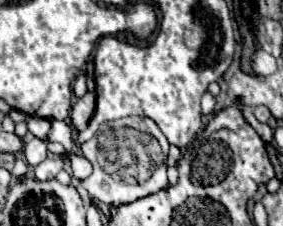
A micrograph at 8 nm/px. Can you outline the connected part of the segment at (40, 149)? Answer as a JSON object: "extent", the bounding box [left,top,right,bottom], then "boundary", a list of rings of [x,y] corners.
{"extent":[25,137,47,167],"boundary":[[[29,137],[29,141],[25,143],[25,157],[31,167],[45,161],[47,159],[47,141],[39,137]]]}

